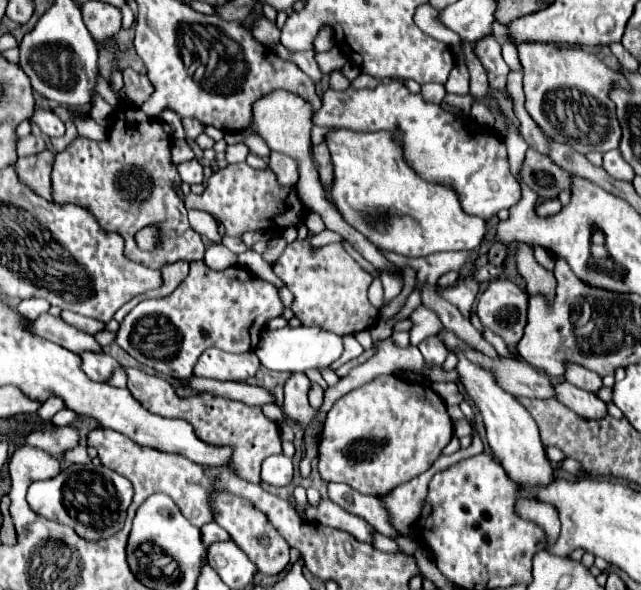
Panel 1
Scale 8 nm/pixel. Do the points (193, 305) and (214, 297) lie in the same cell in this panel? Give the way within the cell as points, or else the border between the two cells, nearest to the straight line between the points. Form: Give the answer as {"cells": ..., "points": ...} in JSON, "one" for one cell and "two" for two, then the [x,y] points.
{"cells":"one","points":[[205,302]]}

